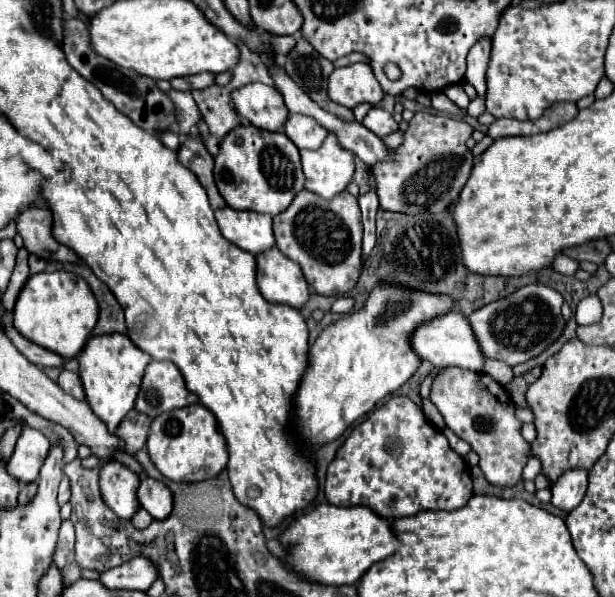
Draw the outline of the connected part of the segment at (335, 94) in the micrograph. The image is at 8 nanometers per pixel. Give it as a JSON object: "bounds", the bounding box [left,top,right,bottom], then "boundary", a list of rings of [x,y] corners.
{"bounds":[328,62,384,108],"boundary":[[[364,62],[346,68],[334,68],[328,78],[328,96],[340,106],[354,108],[356,104],[378,104],[384,96],[372,68]]]}

